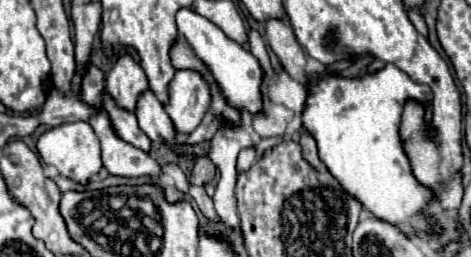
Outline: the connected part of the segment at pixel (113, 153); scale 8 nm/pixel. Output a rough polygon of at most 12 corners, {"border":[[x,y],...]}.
{"border":[[108,115],[90,123],[104,139],[102,163],[120,177],[158,177],[148,153],[122,141]]}

